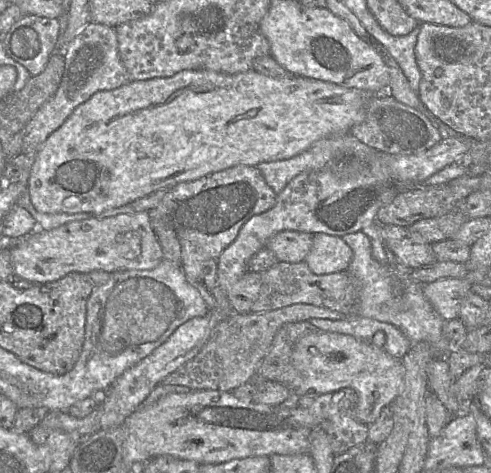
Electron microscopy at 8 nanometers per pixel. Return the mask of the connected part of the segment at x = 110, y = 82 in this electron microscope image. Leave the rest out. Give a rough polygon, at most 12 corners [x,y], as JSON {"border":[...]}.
{"border":[[89,22],[64,51],[56,93],[28,122],[34,162],[96,92],[129,81],[115,28]]}

